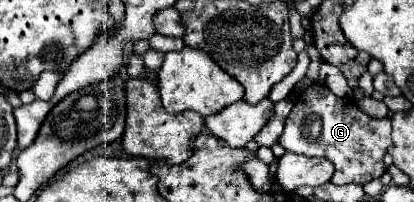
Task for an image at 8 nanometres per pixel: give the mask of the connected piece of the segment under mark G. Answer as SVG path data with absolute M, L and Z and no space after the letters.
M313 83L291 109L285 121L285 131L279 137L279 145L291 153L329 159L335 165L335 173L331 177L331 183L335 185L365 185L385 173L383 155L393 145L391 121L389 117L367 117L351 99L347 105L345 99L335 97L323 83Z

